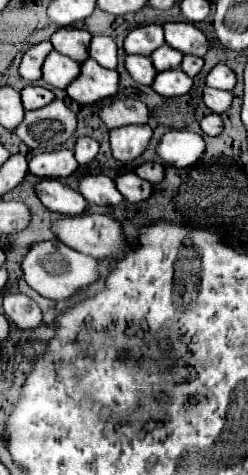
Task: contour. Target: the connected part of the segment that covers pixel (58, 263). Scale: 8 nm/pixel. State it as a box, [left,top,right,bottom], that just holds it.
[21,240,101,300]

